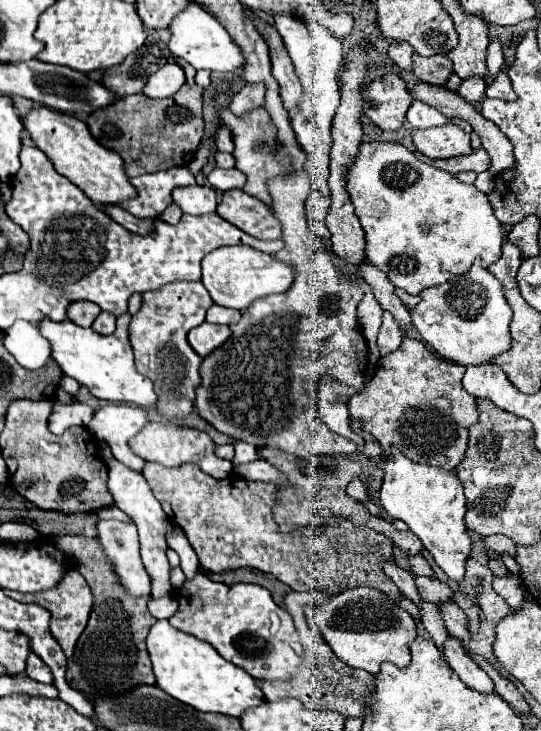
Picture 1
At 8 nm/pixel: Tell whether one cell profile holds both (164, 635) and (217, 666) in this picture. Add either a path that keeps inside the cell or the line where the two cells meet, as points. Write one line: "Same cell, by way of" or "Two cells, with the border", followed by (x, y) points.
Same cell, by way of (209, 663)

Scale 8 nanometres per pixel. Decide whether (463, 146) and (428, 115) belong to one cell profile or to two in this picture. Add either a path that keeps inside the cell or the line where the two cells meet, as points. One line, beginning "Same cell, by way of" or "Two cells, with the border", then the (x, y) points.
Two cells, with the border (413, 129), (435, 128), (438, 126), (445, 126), (446, 124), (450, 123)

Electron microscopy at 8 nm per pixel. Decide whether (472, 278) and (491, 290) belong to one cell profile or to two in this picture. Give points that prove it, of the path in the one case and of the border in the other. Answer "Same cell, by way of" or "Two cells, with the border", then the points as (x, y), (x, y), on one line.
Same cell, by way of (485, 277)

